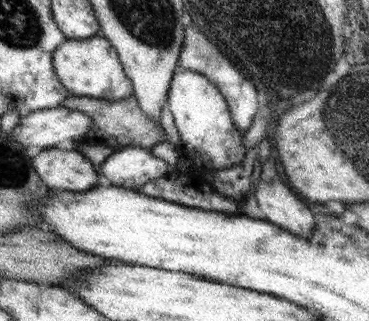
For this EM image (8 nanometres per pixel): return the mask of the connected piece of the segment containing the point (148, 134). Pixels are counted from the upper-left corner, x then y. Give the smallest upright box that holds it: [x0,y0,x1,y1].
[61,94,168,150]

